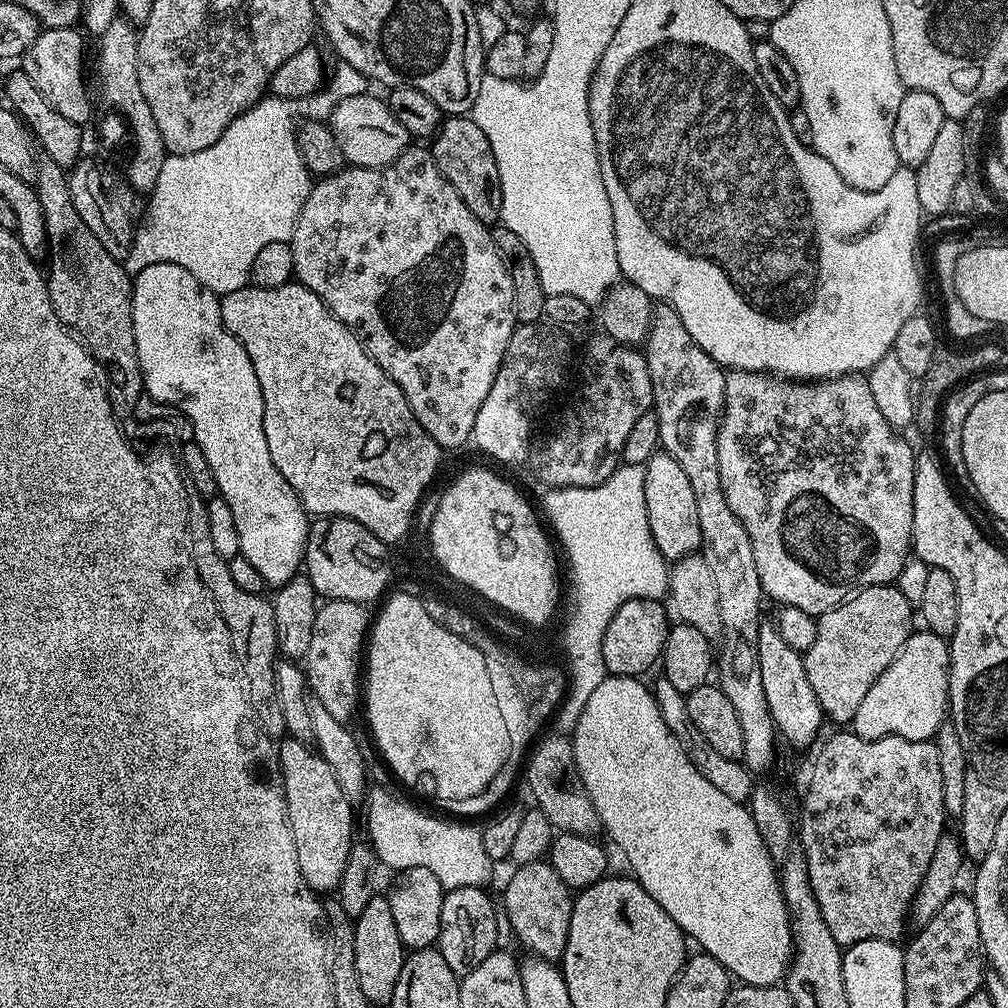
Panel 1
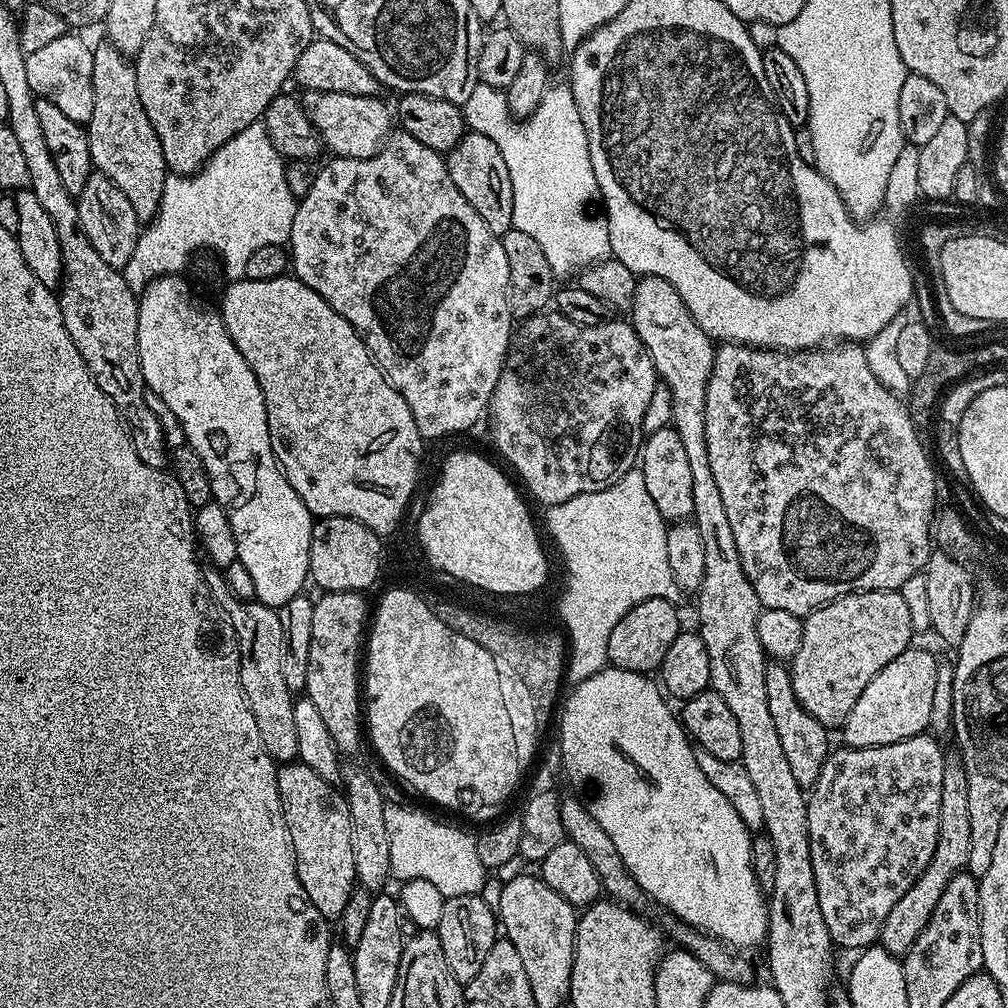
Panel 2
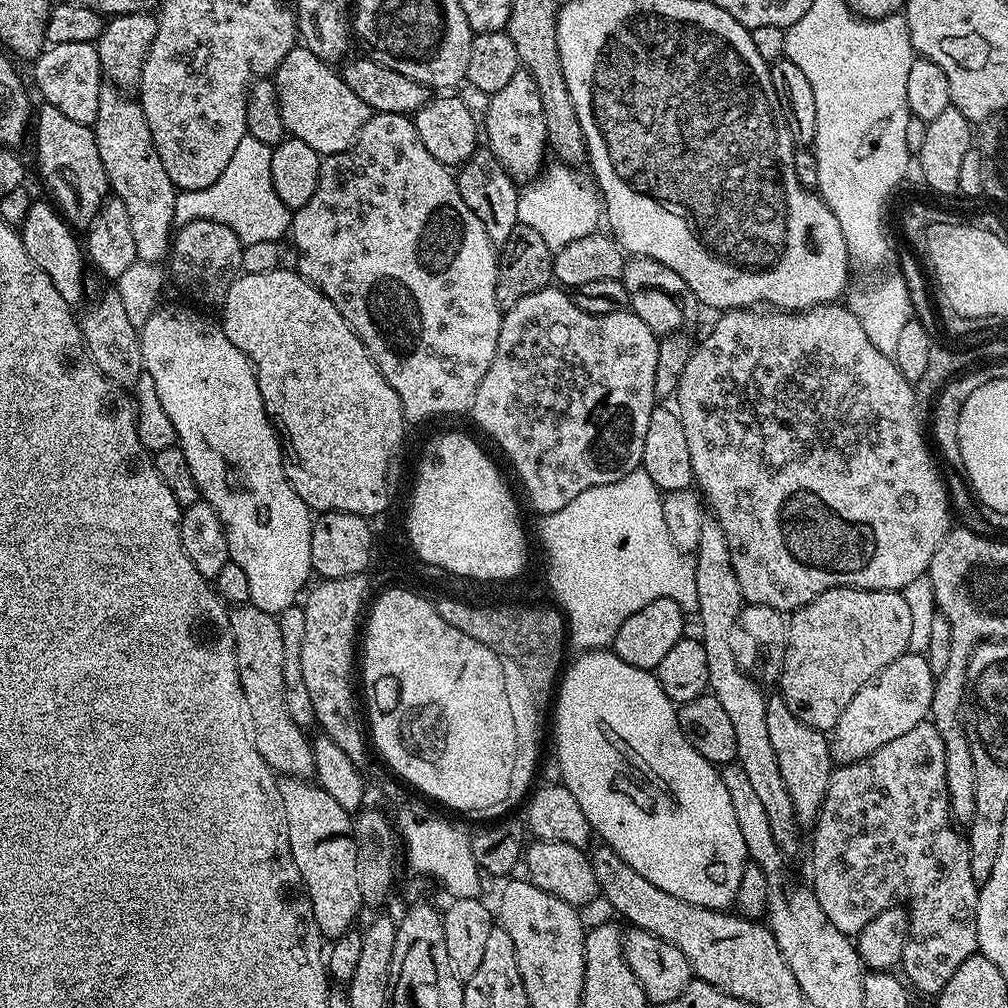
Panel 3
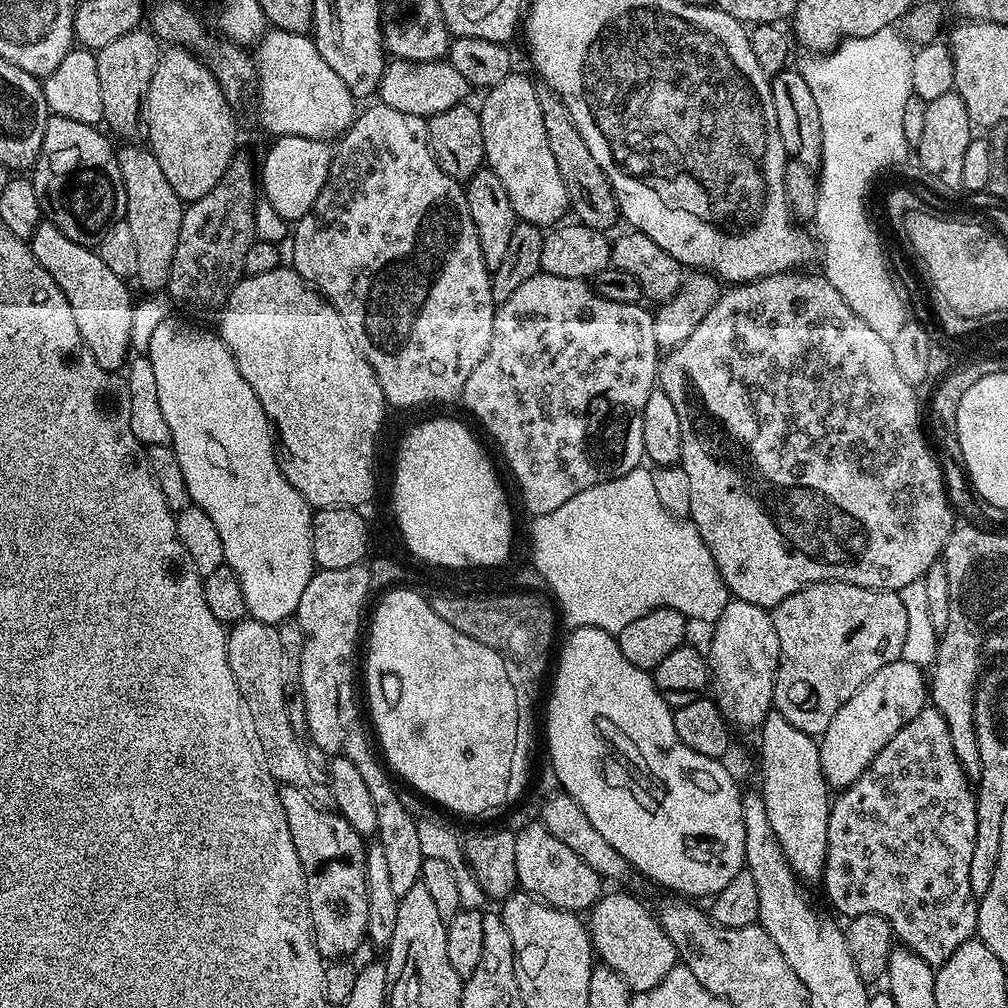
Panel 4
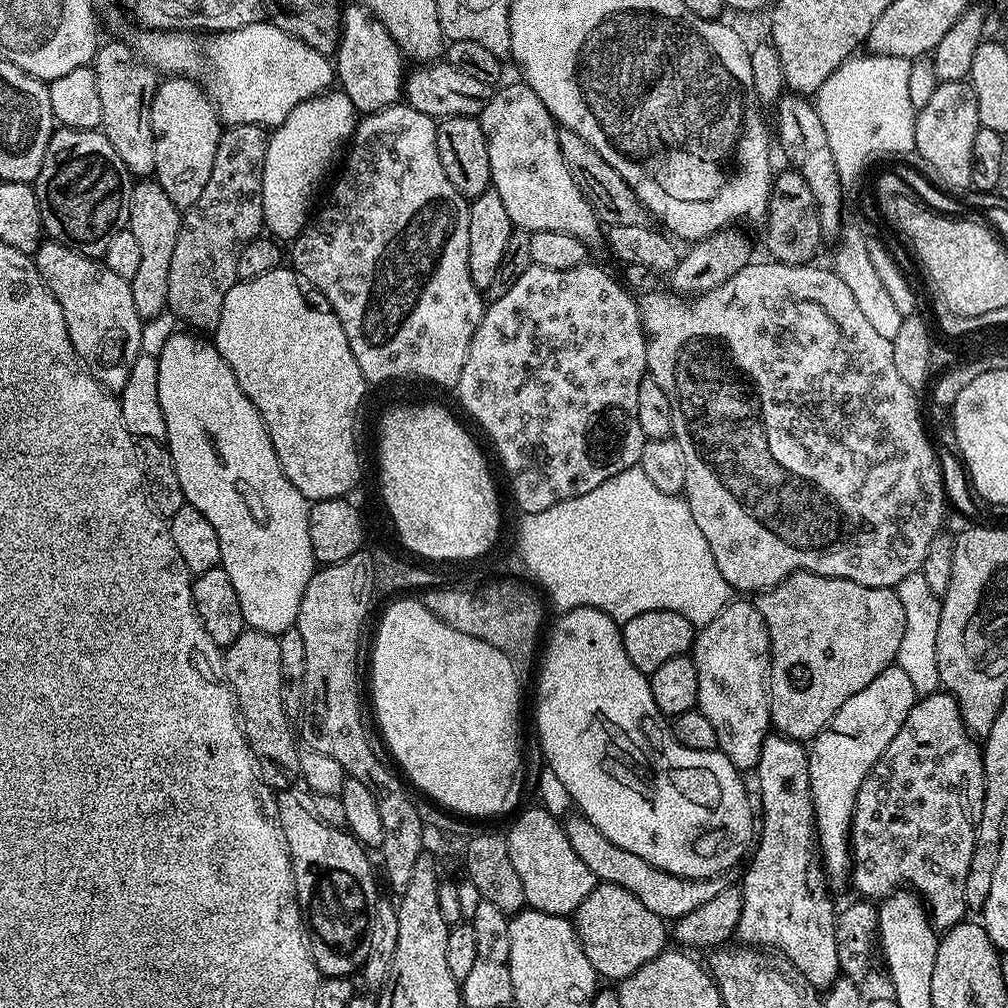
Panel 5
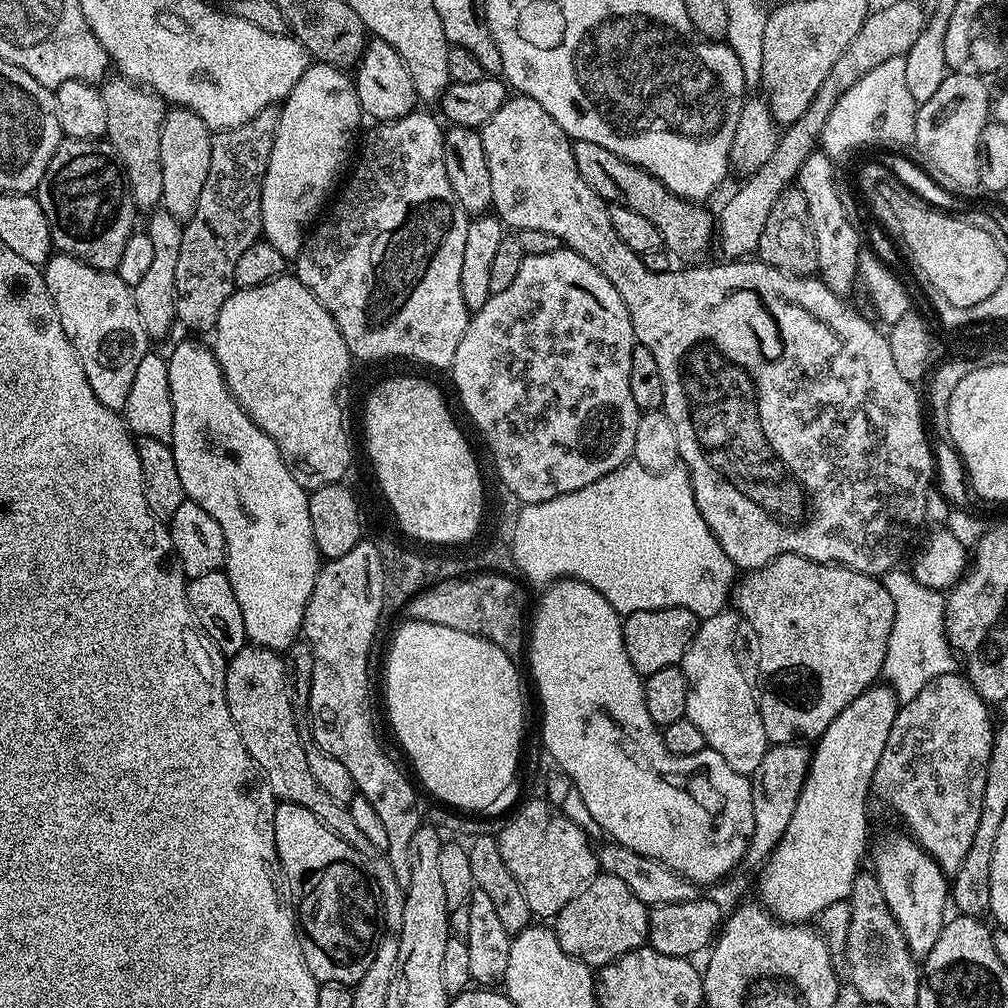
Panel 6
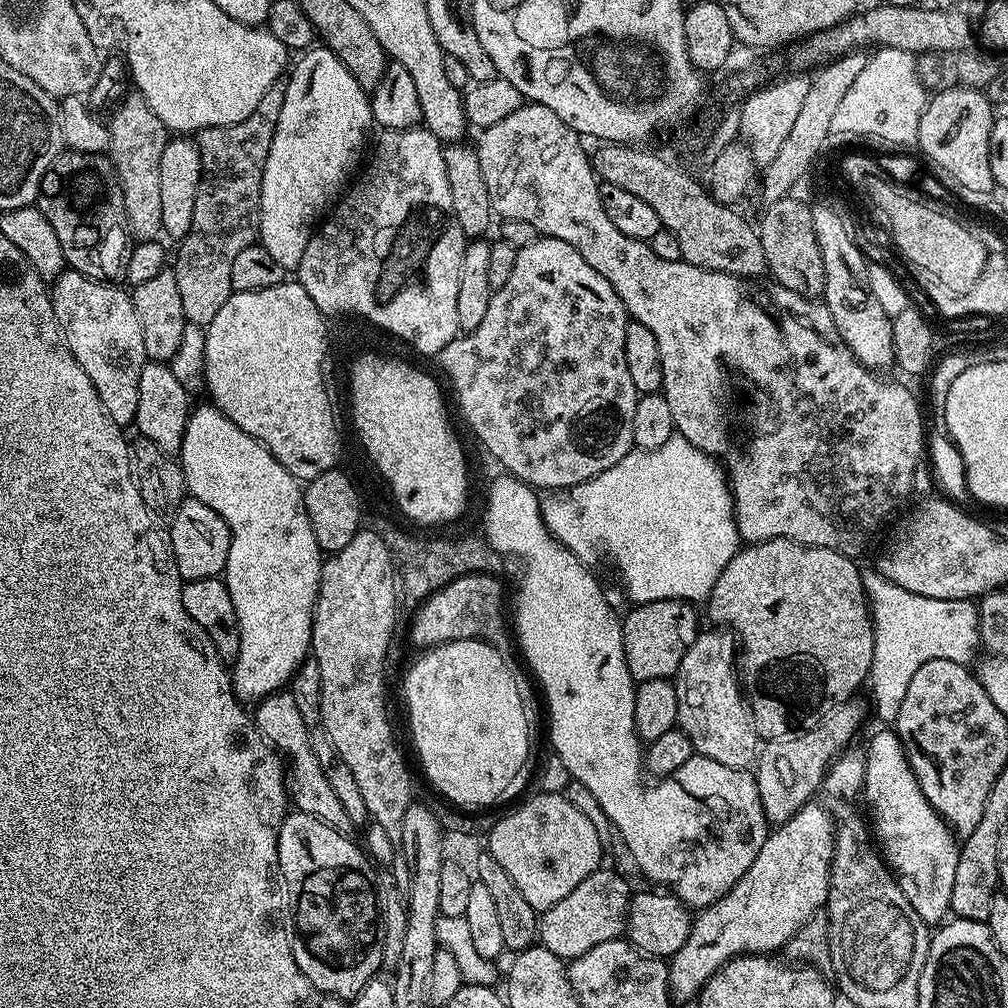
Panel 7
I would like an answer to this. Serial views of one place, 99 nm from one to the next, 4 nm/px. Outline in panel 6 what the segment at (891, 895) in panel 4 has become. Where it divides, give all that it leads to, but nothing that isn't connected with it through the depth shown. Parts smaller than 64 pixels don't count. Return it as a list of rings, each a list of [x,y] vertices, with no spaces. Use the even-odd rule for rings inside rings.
[[[959,671],[947,672],[922,690],[918,698],[914,698],[909,704],[900,704],[896,709],[894,726],[890,730],[886,742],[886,750],[882,750],[882,758],[876,767],[876,773],[872,779],[873,797],[876,797],[892,811],[904,819],[904,824],[910,836],[932,857],[932,860],[941,868],[945,874],[954,874],[958,866],[962,866],[962,858],[966,858],[966,850],[970,850],[970,842],[974,842],[974,830],[978,830],[978,818],[982,818],[982,790],[986,790],[986,770],[990,766],[990,754],[992,753],[992,737],[994,735],[994,723],[988,717],[989,705],[985,704],[974,690],[974,686]]]

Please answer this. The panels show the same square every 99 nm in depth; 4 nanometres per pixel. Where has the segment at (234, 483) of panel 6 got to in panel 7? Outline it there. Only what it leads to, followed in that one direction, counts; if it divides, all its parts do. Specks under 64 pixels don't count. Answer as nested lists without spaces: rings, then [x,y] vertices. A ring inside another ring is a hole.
[[[215,406],[207,407],[200,408],[197,412],[195,409],[189,415],[188,425],[182,438],[182,446],[178,453],[178,463],[184,469],[184,486],[187,495],[198,502],[206,502],[206,506],[210,506],[210,510],[214,510],[226,522],[226,526],[232,535],[230,554],[222,573],[222,579],[230,590],[230,598],[234,602],[234,614],[238,614],[240,649],[238,650],[238,658],[234,661],[234,667],[231,669],[230,679],[237,697],[243,698],[245,701],[252,699],[252,701],[255,701],[257,698],[271,696],[271,694],[281,691],[291,681],[292,675],[298,671],[301,664],[309,659],[312,646],[312,611],[316,608],[316,595],[320,589],[322,553],[318,542],[314,538],[314,530],[310,526],[310,518],[304,509],[304,488],[301,481],[295,480],[276,461],[274,454],[270,454],[267,446],[259,444],[254,438],[250,438],[250,434],[246,434],[238,426],[234,426],[234,422],[230,422],[230,418],[222,415],[219,408]]]

